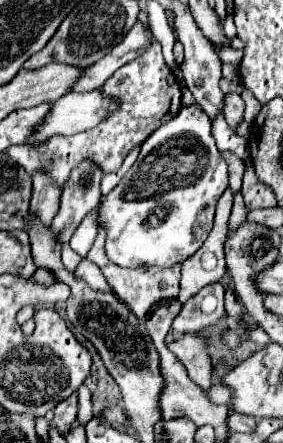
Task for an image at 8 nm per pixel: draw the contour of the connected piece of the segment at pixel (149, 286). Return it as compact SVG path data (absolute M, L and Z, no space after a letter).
M98 233L92 249L88 251L86 259L96 263L104 277L108 279L108 283L112 285L112 289L116 291L116 295L128 303L132 307L132 311L136 313L138 319L146 319L150 309L160 303L160 301L166 301L166 299L176 299L178 297L178 283L180 283L180 263L176 263L174 267L136 267L136 269L124 269L124 267L118 267L116 263L112 263L106 255L106 249L104 249L104 237L106 233Z

